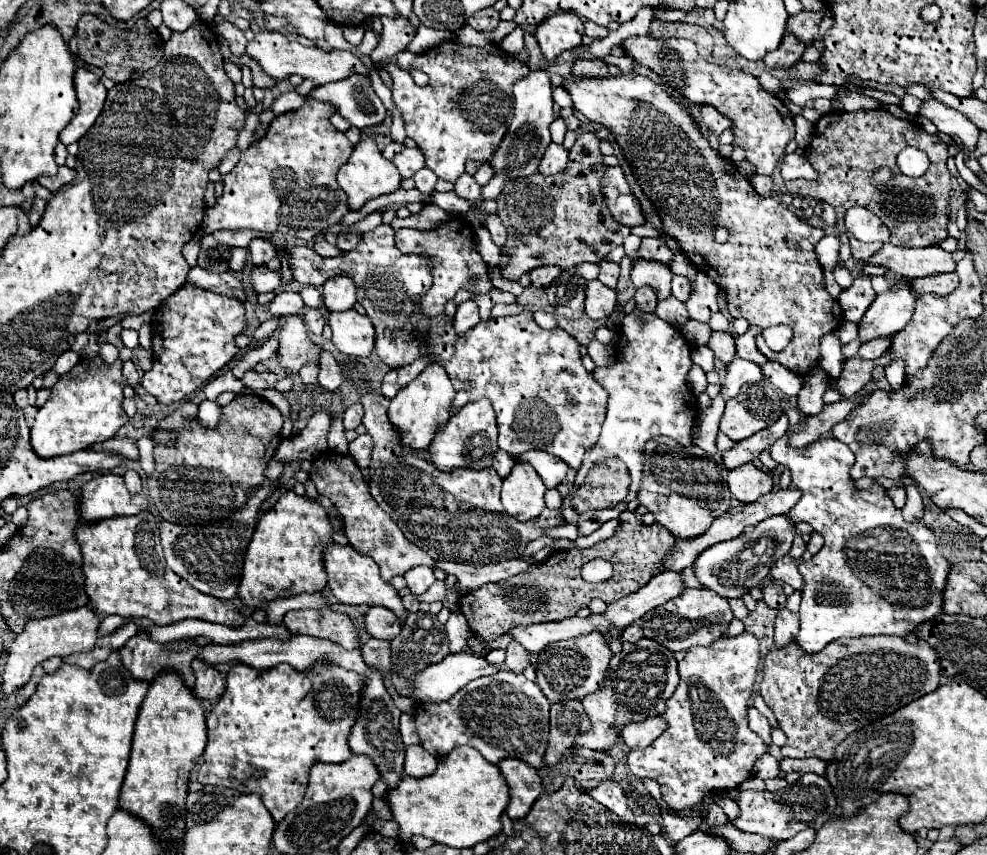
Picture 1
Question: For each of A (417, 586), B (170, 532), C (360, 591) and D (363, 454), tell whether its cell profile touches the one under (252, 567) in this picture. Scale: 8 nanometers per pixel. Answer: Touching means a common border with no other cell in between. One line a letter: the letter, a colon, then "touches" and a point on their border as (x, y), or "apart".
A: apart
B: touches (244, 554)
C: touches (324, 565)
D: apart

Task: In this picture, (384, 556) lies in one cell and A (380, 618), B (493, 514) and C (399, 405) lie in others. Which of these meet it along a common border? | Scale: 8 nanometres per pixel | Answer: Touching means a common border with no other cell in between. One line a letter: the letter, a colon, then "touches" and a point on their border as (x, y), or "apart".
A: apart
B: touches (397, 524)
C: apart

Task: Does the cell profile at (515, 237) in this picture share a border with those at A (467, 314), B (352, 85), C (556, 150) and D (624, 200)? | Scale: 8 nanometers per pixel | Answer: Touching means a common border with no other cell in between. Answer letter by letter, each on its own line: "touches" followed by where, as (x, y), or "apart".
A: apart
B: apart
C: touches (557, 172)
D: touches (607, 204)

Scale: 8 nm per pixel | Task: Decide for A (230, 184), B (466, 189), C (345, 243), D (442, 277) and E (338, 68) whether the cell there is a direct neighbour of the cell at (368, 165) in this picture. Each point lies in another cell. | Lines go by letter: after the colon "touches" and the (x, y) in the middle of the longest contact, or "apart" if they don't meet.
A: touches (338, 182)
B: apart
C: apart
D: apart
E: apart

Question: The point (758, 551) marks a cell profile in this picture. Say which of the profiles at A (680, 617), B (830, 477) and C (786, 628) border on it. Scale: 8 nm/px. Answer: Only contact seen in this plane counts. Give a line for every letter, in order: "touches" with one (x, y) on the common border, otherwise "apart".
A: touches (717, 593)
B: touches (789, 518)
C: apart

